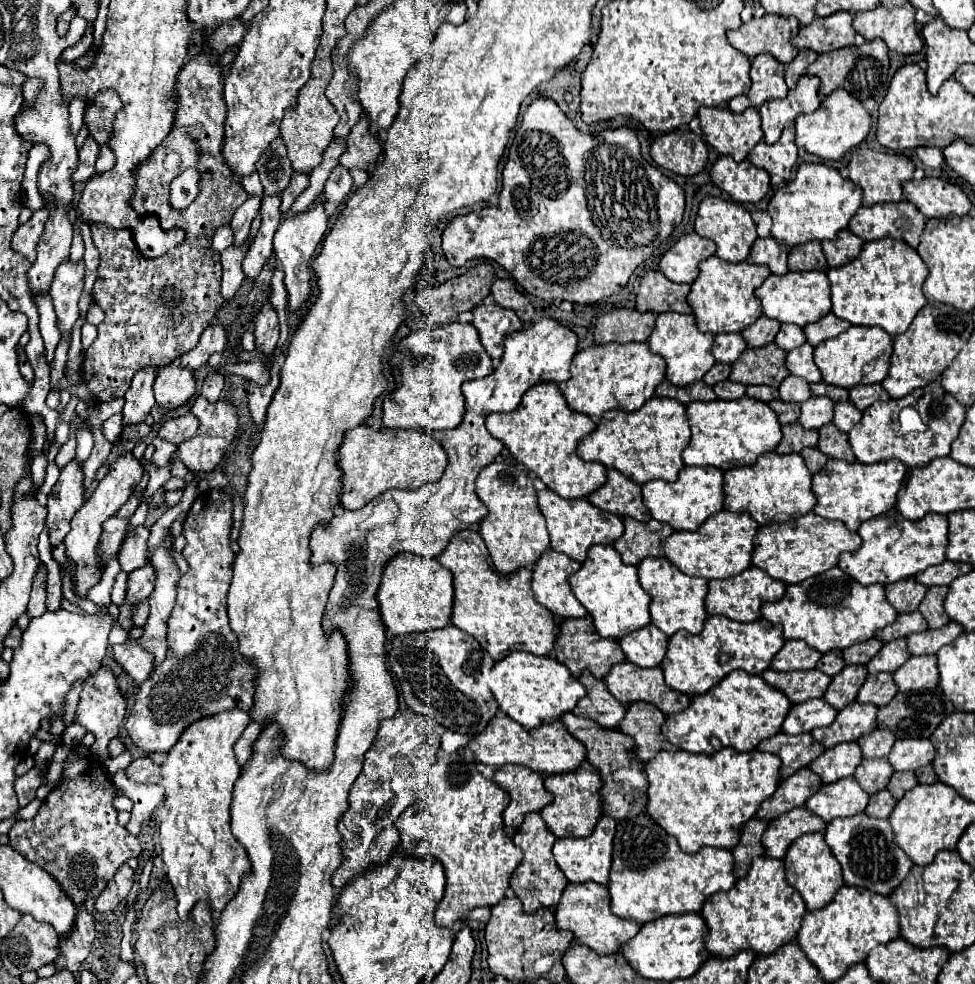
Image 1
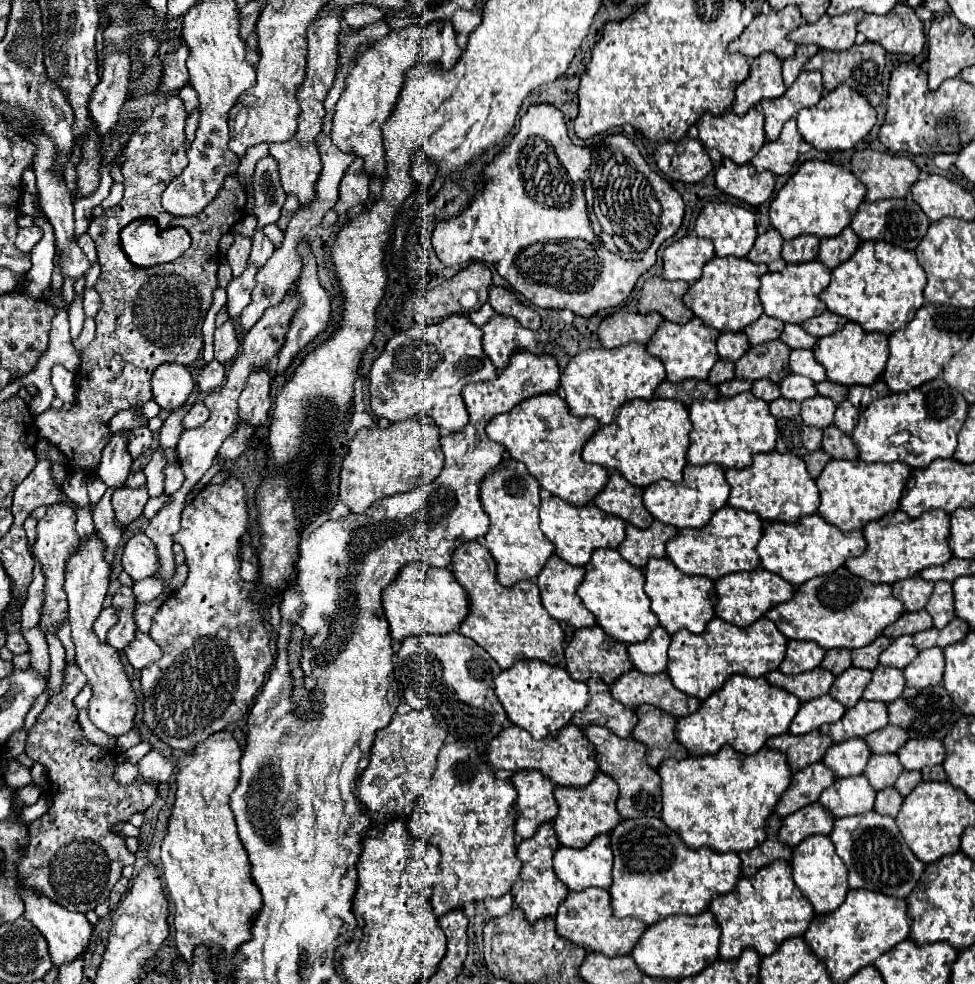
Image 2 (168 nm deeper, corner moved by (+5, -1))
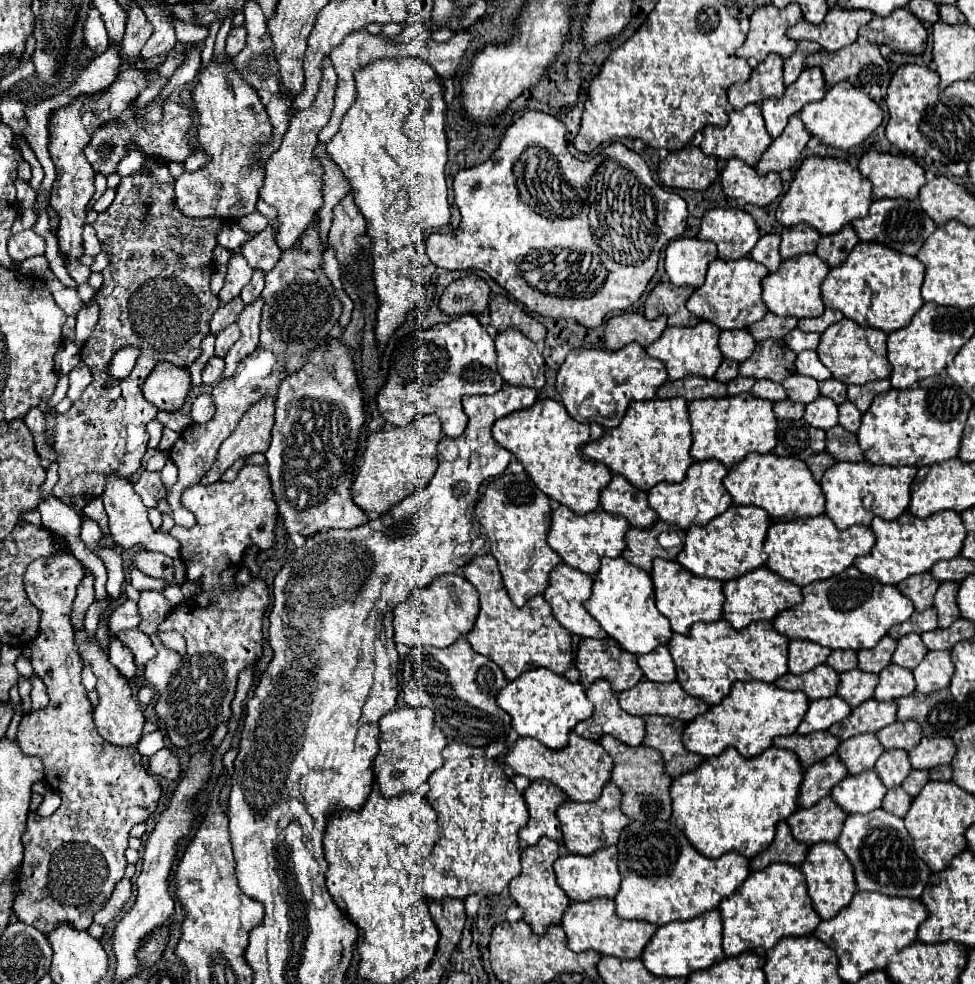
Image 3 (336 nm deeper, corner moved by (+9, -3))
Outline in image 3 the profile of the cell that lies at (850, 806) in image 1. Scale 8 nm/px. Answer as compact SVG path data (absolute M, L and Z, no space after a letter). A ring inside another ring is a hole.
M870 769L860 775L848 775L832 789L832 799L846 813L870 813L882 805L888 789L880 781L880 775Z

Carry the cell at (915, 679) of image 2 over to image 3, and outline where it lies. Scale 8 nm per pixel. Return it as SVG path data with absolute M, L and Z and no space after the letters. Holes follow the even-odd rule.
M928 651L924 661L912 671L916 679L916 691L932 693L950 687L954 675L954 663L950 651Z

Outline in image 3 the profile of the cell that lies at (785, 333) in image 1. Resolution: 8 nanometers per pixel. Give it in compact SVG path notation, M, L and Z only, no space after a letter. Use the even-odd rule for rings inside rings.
M794 329L784 337L784 341L792 351L800 353L800 351L806 351L806 349L816 349L818 343L820 343L820 335L818 333L804 333L800 329Z

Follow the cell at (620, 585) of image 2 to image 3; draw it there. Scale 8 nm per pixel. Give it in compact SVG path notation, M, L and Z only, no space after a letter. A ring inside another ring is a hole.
M622 557L602 559L600 571L594 575L592 597L584 605L608 633L608 637L612 637L628 653L644 655L660 645L668 645L668 641L672 639L668 619L654 605L654 585L650 573L634 567Z

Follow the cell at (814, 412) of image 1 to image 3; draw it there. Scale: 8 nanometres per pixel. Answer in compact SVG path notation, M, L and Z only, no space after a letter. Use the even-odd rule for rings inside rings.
M818 397L806 405L804 419L816 429L832 429L838 425L838 405L828 397Z

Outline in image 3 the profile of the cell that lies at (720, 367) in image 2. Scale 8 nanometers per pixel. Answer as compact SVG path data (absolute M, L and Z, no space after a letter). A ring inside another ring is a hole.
M724 359L722 363L720 363L720 367L718 367L718 371L716 371L716 379L718 381L722 381L722 383L728 383L728 381L732 381L736 375L738 375L738 367L740 367L740 363L736 363L736 361L732 361L732 359Z

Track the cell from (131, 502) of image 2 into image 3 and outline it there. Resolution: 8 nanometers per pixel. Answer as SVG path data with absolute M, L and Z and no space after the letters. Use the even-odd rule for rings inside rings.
M144 471L140 481L134 485L134 491L142 497L144 505L146 507L156 507L158 501L162 501L164 497L164 485L162 485L162 479L160 479L160 473L150 473L150 471Z

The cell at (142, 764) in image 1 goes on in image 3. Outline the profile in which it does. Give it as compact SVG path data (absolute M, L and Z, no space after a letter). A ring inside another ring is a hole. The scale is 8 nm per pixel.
M160 749L150 757L150 771L158 777L174 781L180 775L180 761L170 749Z

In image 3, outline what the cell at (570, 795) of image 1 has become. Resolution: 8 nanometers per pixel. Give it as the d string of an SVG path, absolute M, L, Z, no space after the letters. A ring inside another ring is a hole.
M610 781L604 787L602 797L598 801L594 801L594 803L566 801L564 805L560 805L556 815L558 815L558 821L560 821L560 829L564 833L566 849L570 853L578 853L578 855L592 855L598 849L616 845L622 829L630 823L630 819L620 809L620 801L622 801L622 791Z

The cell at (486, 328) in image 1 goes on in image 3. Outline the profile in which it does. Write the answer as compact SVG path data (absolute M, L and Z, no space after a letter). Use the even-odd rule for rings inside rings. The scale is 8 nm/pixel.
M508 329L496 337L498 371L506 383L514 387L542 389L544 379L544 357L536 343L524 337L516 329Z

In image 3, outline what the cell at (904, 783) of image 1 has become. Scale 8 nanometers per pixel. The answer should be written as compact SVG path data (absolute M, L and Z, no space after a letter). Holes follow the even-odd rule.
M912 769L912 773L910 773L910 775L906 777L906 781L902 783L902 789L904 789L908 795L916 797L916 795L922 791L922 787L924 787L928 781L930 781L930 775L928 775L928 771Z

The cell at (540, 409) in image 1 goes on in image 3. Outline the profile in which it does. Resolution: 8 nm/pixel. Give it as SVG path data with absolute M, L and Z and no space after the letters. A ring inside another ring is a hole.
M540 399L524 411L498 419L492 427L492 435L502 447L516 455L532 481L550 499L570 507L578 515L590 513L600 505L600 491L610 483L612 471L604 463L594 463L590 459L586 465L580 449L604 435L602 425L578 423L568 415L562 403L554 399Z

